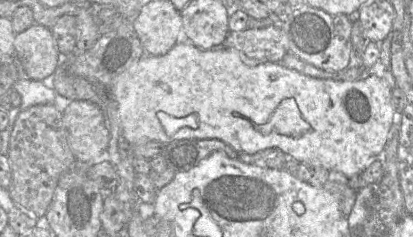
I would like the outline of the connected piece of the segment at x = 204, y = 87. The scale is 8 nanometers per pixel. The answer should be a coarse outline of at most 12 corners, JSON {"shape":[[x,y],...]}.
{"shape":[[178,42],[107,88],[131,145],[217,139],[362,173],[375,73],[314,78]]}

